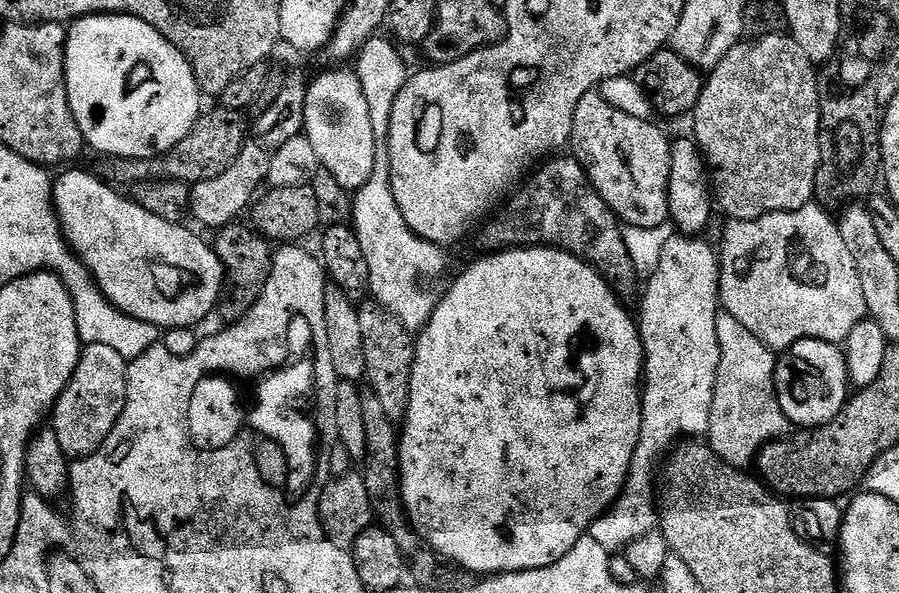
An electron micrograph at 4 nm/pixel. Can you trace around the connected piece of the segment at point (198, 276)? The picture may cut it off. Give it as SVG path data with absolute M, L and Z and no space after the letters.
M64 172L59 177L55 177L52 186L52 206L56 209L56 218L60 222L60 227L67 240L69 248L79 256L81 263L92 274L100 293L108 300L118 311L124 312L134 320L141 320L147 324L152 324L155 328L167 330L170 328L192 328L196 326L199 320L204 320L208 315L217 311L220 303L220 292L224 289L224 267L220 259L216 256L216 249L211 243L208 244L204 240L199 240L190 229L184 228L183 223L171 224L162 218L158 218L154 214L150 214L150 210L142 210L142 206L138 206L127 195L119 196L117 189L113 185L105 182L99 175L91 176L88 172Z

